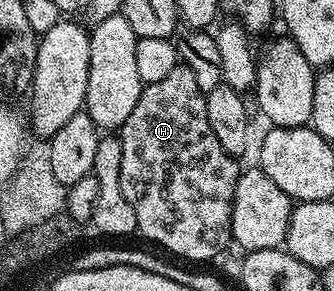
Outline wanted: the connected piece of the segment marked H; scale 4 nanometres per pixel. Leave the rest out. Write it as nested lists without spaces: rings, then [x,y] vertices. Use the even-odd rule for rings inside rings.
[[[184,65],[174,67],[161,81],[144,86],[133,113],[129,113],[129,121],[117,131],[121,141],[121,193],[125,193],[129,205],[133,205],[133,213],[137,213],[138,234],[172,251],[167,252],[172,256],[180,255],[175,257],[195,265],[206,264],[203,263],[206,259],[221,254],[223,246],[232,242],[233,193],[241,170],[240,160],[225,153],[221,141],[213,134],[209,116],[205,114],[206,100],[192,70]]]

